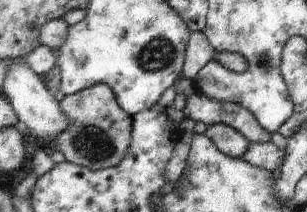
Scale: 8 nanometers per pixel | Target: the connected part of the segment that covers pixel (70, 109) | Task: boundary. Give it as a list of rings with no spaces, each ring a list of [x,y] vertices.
[[[94,85],[80,92],[66,95],[60,102],[62,112],[69,118],[69,125],[51,143],[50,149],[55,149],[64,154],[66,161],[79,167],[86,167],[97,171],[116,166],[127,153],[131,143],[131,116],[117,103],[114,93],[106,85]]]

